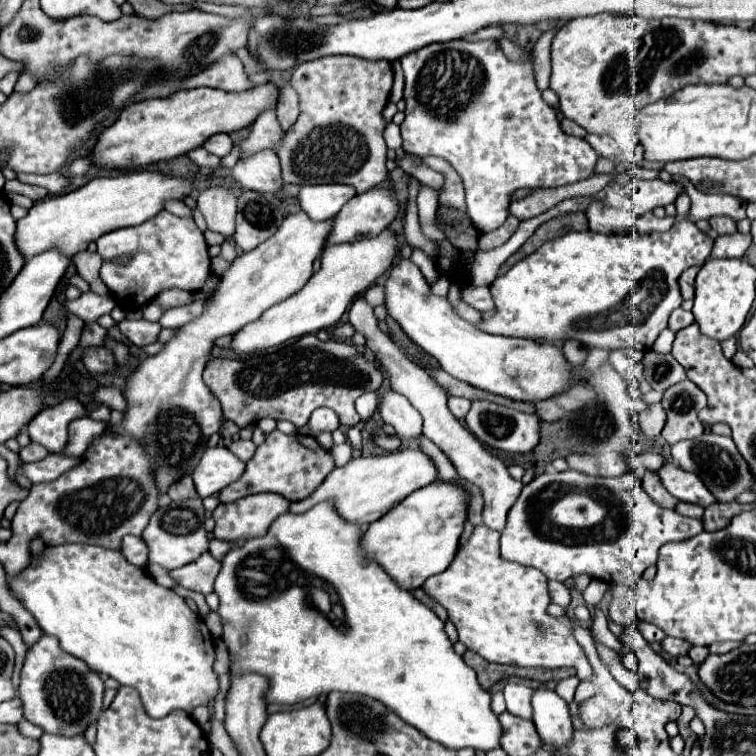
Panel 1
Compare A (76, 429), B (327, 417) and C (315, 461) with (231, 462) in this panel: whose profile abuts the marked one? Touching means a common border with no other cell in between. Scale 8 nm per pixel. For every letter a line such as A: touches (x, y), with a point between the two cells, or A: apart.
A: apart
B: apart
C: touches (234, 480)

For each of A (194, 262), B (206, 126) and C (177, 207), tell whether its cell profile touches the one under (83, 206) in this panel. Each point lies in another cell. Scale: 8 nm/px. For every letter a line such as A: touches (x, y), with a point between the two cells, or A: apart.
A: touches (129, 226)
B: touches (136, 169)
C: touches (169, 199)

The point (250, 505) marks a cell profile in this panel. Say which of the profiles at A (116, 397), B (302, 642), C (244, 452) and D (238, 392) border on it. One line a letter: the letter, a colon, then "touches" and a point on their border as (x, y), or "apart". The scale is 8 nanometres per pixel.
A: apart
B: touches (268, 528)
C: apart
D: apart

